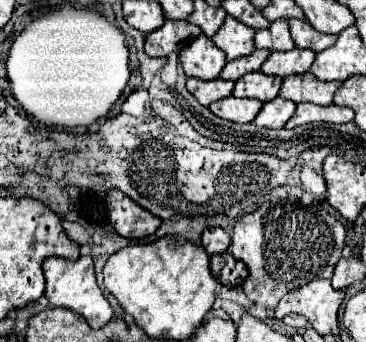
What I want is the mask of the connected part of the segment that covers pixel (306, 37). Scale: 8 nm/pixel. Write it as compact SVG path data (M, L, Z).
M290 19L290 33L298 49L312 49L314 53L320 53L336 43L336 35L322 35L318 33L308 21Z

